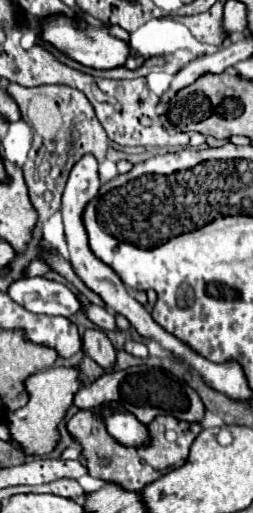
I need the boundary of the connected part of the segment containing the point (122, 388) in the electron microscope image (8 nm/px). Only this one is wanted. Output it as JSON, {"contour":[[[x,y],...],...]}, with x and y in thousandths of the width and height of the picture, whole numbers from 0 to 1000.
{"contour":[[[510,715],[486,723],[431,723],[399,731],[383,743],[368,743],[344,754],[320,754],[296,766],[289,789],[312,797],[375,797],[399,786],[455,782],[486,789],[502,801],[526,801],[557,825],[597,825],[605,813],[621,809],[676,809],[692,817],[723,817],[747,825],[794,825],[810,813],[810,789],[787,778],[787,770],[715,739],[684,735],[676,727],[644,719],[605,719],[605,715]]]}

